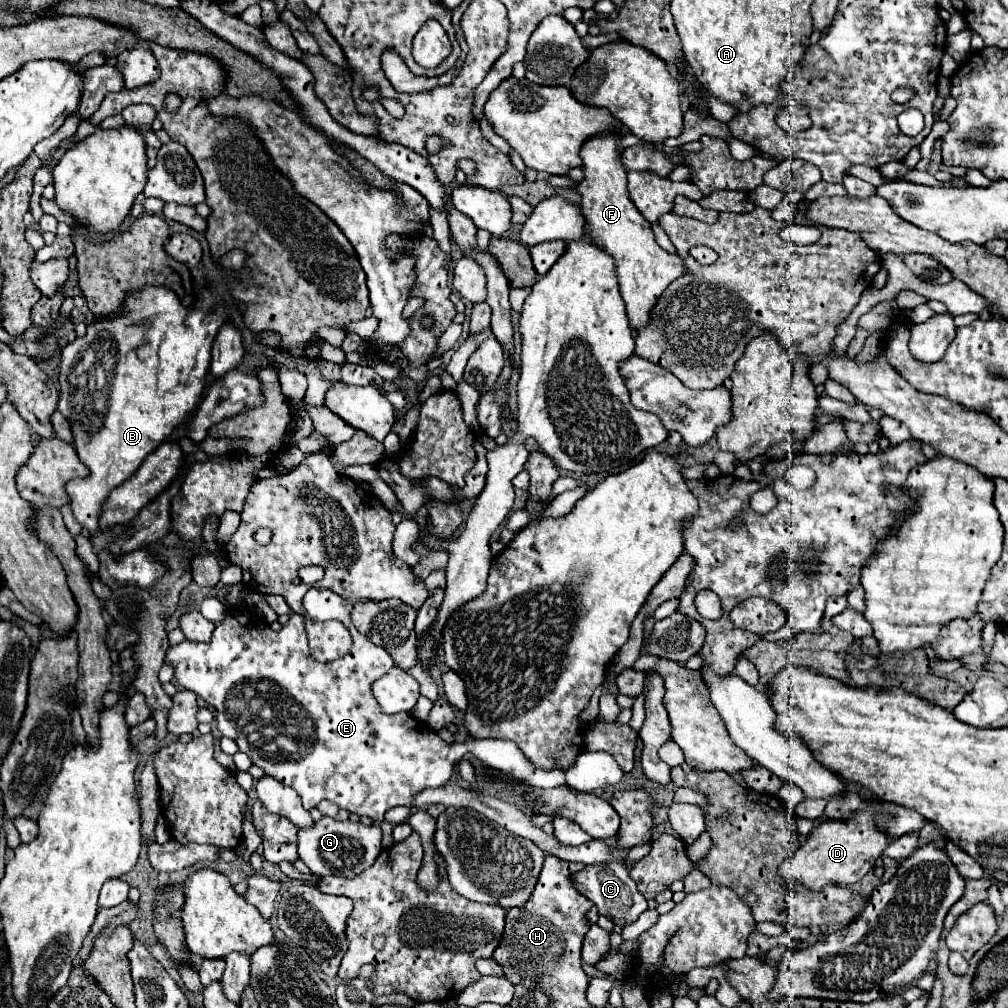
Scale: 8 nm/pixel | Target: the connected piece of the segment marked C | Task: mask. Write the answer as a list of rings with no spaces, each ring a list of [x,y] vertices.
[[[619,863],[587,865],[583,871],[573,875],[573,885],[581,895],[585,895],[597,907],[599,915],[611,919],[619,927],[637,921],[639,915],[647,909],[647,899],[639,895],[635,881],[629,877],[629,871],[625,867],[619,867]]]

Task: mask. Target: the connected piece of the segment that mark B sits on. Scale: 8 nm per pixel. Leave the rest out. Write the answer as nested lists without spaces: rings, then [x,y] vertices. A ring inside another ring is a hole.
[[[225,285],[219,291],[205,291],[193,309],[185,309],[179,297],[167,287],[143,287],[127,297],[123,315],[117,319],[91,321],[87,335],[77,337],[61,353],[59,411],[69,419],[77,455],[91,471],[85,479],[69,481],[67,493],[75,519],[89,531],[91,543],[99,549],[99,577],[111,589],[127,583],[151,587],[163,573],[163,565],[151,561],[147,549],[121,555],[119,561],[109,555],[109,543],[113,543],[125,527],[119,525],[101,531],[101,503],[113,487],[129,479],[143,459],[161,445],[179,423],[189,419],[199,405],[211,363],[213,339],[229,319],[229,309],[223,303],[225,293]],[[211,305],[215,305],[213,313],[209,313]]]

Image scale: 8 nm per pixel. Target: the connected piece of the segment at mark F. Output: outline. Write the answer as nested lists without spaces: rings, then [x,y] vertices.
[[[601,135],[589,139],[581,149],[581,157],[585,179],[579,183],[577,191],[581,195],[581,211],[587,219],[587,225],[591,227],[589,239],[593,245],[615,259],[615,273],[621,297],[627,307],[629,323],[633,329],[639,329],[649,323],[651,309],[655,307],[667,285],[683,275],[683,263],[679,255],[669,255],[657,245],[651,225],[647,223],[647,219],[643,219],[637,207],[633,207],[625,189],[627,175],[619,155],[619,137]]]

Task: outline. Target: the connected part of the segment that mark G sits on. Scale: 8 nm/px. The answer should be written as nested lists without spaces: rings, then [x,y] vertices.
[[[323,817],[313,827],[299,829],[299,857],[315,875],[355,877],[369,869],[381,853],[381,829],[377,825],[361,825],[353,821],[335,821]]]

